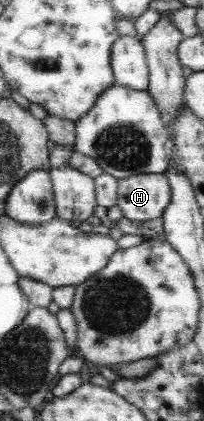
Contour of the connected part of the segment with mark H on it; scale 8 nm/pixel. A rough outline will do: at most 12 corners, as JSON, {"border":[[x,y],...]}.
{"border":[[163,173],[118,180],[117,205],[132,221],[163,217],[171,187]]}

